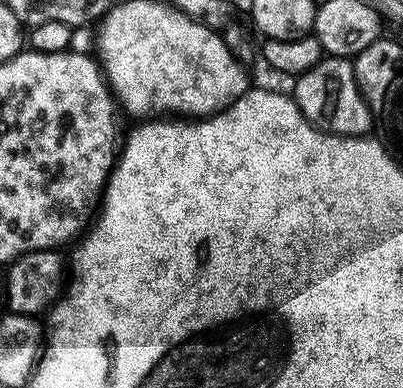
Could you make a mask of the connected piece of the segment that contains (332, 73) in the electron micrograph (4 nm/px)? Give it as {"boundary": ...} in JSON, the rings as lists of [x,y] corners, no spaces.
{"boundary":[[[325,56],[314,68],[295,79],[294,97],[298,108],[314,126],[330,134],[364,136],[374,126],[374,115],[360,85],[356,82],[356,67],[349,59]]]}

